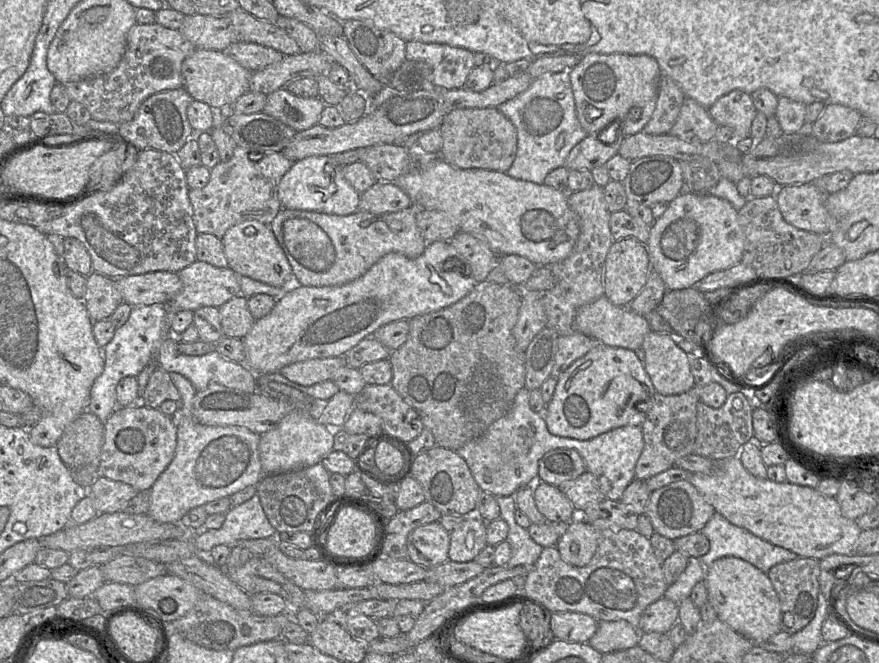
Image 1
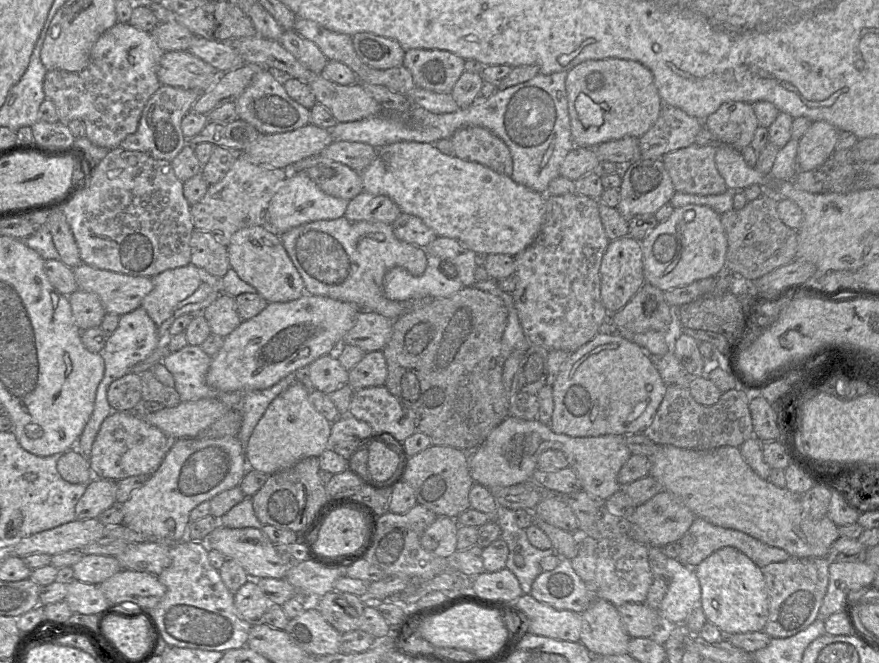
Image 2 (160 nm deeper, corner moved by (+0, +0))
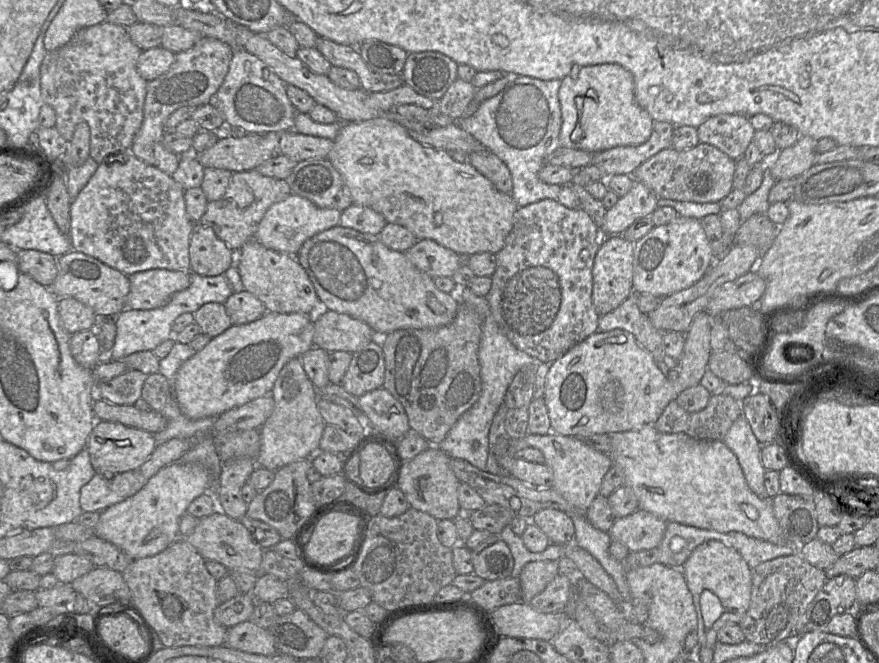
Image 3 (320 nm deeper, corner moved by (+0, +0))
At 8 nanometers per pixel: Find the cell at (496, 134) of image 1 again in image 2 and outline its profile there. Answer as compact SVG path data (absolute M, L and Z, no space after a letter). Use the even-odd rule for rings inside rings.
M480 126L464 127L454 132L450 139L458 158L481 163L511 177L513 159L510 150L490 130Z

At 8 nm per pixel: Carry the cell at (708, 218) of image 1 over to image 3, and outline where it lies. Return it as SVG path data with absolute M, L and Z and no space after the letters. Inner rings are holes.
M679 216L666 225L654 226L633 247L633 292L665 297L699 281L714 263L714 253L698 219Z

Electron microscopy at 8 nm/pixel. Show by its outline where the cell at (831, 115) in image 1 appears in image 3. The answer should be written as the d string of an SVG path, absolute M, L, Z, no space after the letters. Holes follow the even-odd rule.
M801 135L794 145L782 149L770 170L775 181L796 178L812 167L817 141L811 136Z

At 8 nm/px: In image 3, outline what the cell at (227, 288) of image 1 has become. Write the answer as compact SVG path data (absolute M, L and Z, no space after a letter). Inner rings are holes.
M151 269L128 276L130 292L126 308L153 310L165 305L177 292L190 285L191 271Z

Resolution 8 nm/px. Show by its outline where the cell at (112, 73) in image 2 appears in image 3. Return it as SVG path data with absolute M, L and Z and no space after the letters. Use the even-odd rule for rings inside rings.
M107 21L80 29L64 46L46 51L40 67L41 96L56 113L55 128L70 142L75 127L86 122L90 129L90 157L98 164L112 154L130 151L143 121L147 81L139 74L137 62L142 49L131 40L125 27Z

